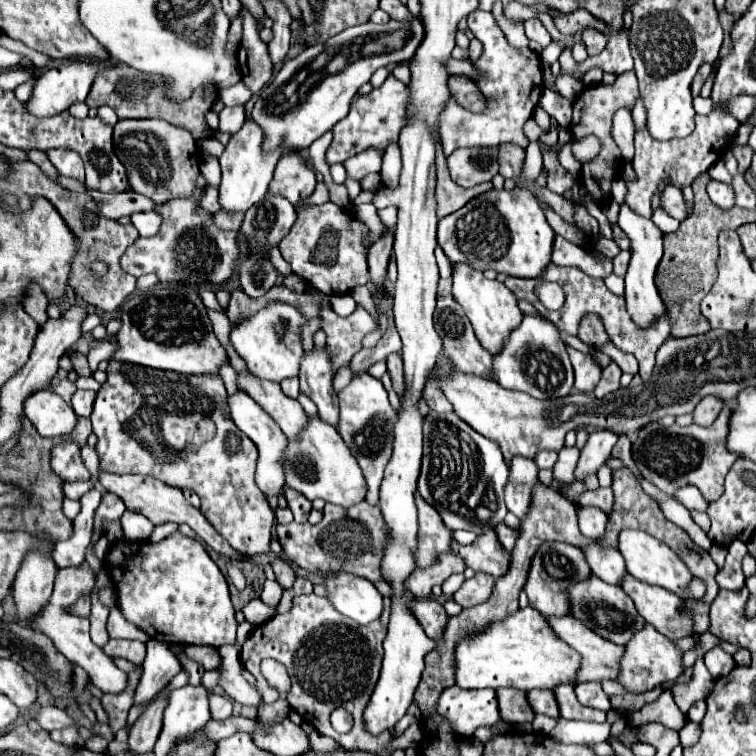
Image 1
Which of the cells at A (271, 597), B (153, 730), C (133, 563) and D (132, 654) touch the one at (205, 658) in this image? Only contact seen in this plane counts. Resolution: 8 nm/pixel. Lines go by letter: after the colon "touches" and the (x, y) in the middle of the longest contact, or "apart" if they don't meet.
A: apart
B: apart
C: touches (202, 644)
D: apart

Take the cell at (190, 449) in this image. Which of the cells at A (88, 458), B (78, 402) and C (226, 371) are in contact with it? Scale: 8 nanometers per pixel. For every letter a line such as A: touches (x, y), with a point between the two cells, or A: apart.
A: touches (98, 457)
B: touches (93, 403)
C: touches (223, 383)

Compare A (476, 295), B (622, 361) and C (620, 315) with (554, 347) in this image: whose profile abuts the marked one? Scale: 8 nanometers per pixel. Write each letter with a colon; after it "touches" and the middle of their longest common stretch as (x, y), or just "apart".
A: touches (509, 334)
B: apart
C: touches (550, 320)

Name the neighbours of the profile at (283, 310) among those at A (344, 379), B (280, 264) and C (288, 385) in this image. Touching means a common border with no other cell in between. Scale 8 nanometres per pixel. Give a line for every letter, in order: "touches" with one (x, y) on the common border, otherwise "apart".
A: apart
B: apart
C: touches (288, 377)

